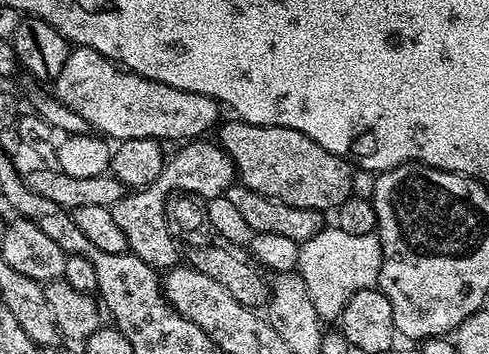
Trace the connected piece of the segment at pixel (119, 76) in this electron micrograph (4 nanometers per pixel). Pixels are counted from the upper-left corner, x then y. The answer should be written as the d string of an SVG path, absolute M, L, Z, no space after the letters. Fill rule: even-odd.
M75 46L71 50L68 61L64 61L64 69L60 69L53 79L52 87L54 98L68 105L72 113L80 113L80 117L84 117L84 121L88 121L99 136L110 141L193 141L213 132L219 122L220 104L217 99L200 93L188 93L184 89L172 89L172 85L140 77L136 72L127 71L108 57L96 53L96 49L91 47Z

